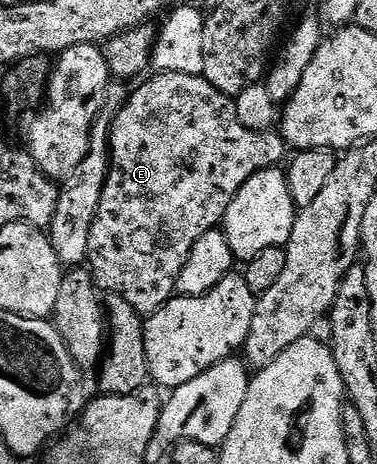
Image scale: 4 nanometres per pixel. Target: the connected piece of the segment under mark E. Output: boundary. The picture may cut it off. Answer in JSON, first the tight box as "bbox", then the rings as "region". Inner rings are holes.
{"bbox":[87,72,290,313],"region":[[[163,72],[154,75],[153,79],[143,80],[145,83],[112,119],[110,166],[102,201],[98,201],[98,213],[90,229],[87,262],[89,268],[97,272],[105,270],[106,278],[116,278],[122,286],[128,287],[123,288],[122,294],[141,313],[162,309],[162,305],[177,294],[176,282],[196,242],[207,231],[217,230],[223,224],[230,201],[234,201],[238,189],[242,189],[254,173],[267,167],[280,167],[290,151],[284,136],[275,130],[246,129],[246,125],[238,121],[235,98],[210,85],[203,74]]]}

